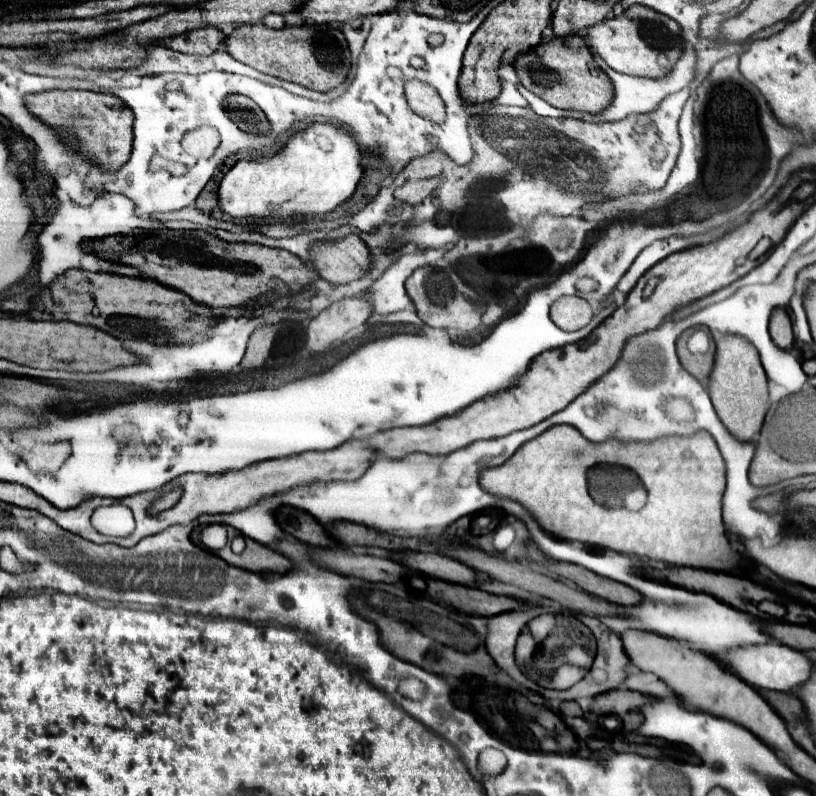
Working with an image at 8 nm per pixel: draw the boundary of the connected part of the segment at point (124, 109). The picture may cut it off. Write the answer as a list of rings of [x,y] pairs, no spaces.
[[[50,90],[26,96],[26,108],[46,126],[52,126],[68,150],[78,152],[102,170],[118,170],[132,152],[132,110],[112,94],[90,90]]]

